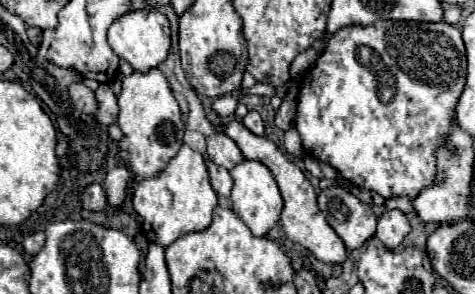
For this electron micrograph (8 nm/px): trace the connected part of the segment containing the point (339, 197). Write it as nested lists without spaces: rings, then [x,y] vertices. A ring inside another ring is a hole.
[[[340,186],[320,190],[318,208],[348,250],[362,248],[376,232],[376,216],[372,208]]]

